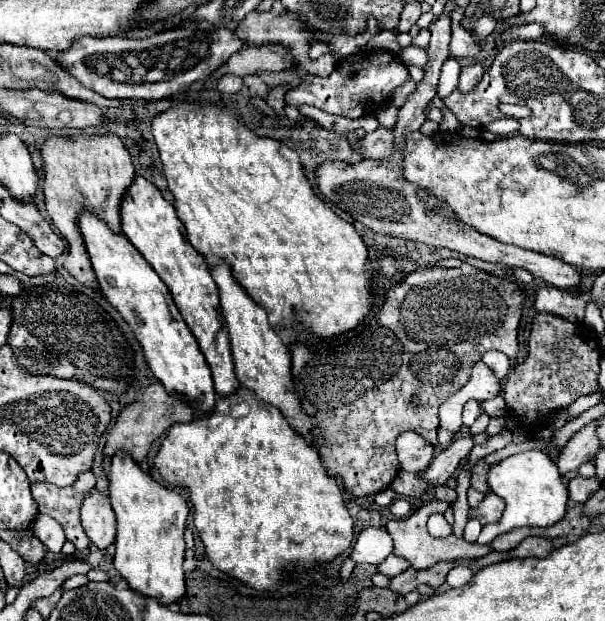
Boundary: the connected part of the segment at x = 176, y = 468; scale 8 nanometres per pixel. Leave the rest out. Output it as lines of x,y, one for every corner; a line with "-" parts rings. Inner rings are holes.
239,387
233,395
229,397
223,397
219,399
219,403
215,405
213,413
207,413
205,417
197,417
195,421
191,423
175,423
175,427
171,427
165,435
165,439
161,441
161,447
159,447
159,453
155,457
155,467
159,469
159,473
173,485
181,485
189,491
189,499
193,503
193,523
195,523
195,529
197,529
197,535
201,537
205,549
207,549
207,555
211,559
211,563
221,569
223,573
229,573
233,575
235,579
251,585
253,589
257,591
265,591
265,589
271,589
275,587
275,583
279,581
279,575
281,575
281,569
289,567
291,561
301,561
305,567
311,567
313,561
331,561
335,559
337,555
345,553
349,547
351,547
351,539
353,539
353,521
351,521
351,515
345,507
345,501
343,501
343,491
337,487
337,481
333,477
329,477
327,469
323,467
323,461
317,453
317,449
307,443
285,419
285,415
257,399
257,395
253,395
253,391
249,391
247,387

